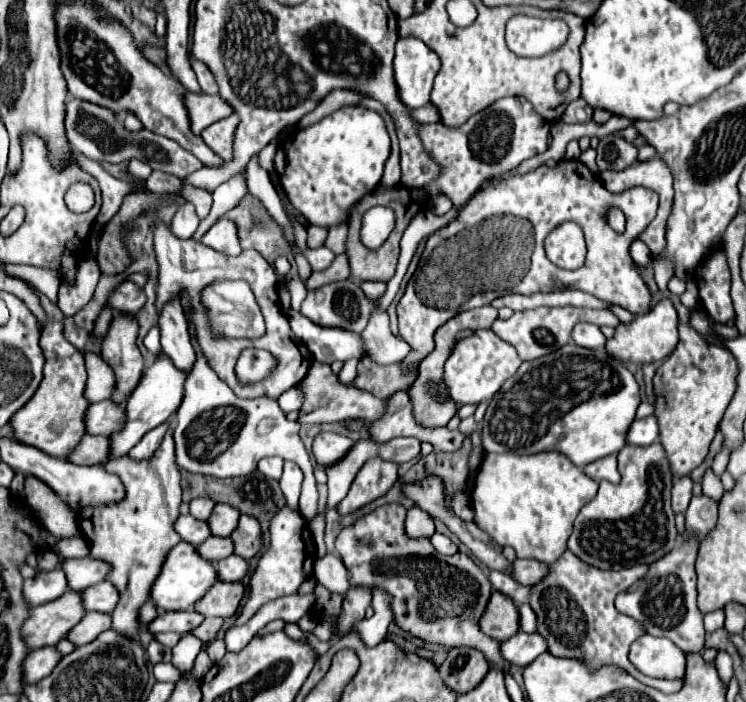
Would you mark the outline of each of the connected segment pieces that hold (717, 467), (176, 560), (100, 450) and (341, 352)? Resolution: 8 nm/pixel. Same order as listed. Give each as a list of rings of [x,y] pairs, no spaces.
[[[722,447],[721,451],[715,456],[712,464],[712,470],[717,477],[720,478],[724,470],[726,470],[729,461],[730,452],[727,448]]]
[[[176,544],[166,554],[166,560],[162,564],[160,574],[156,576],[152,588],[150,588],[150,600],[154,602],[156,610],[194,610],[194,604],[210,590],[210,586],[218,580],[214,566],[206,560],[202,560],[192,544]]]
[[[84,434],[82,440],[78,442],[78,446],[64,458],[72,464],[98,464],[102,460],[106,460],[106,452],[110,450],[110,440],[106,440],[106,436],[90,436]]]
[[[290,310],[288,312],[292,332],[306,344],[306,348],[312,352],[314,360],[332,364],[336,360],[348,360],[348,358],[362,358],[362,338],[360,334],[352,334],[346,330],[334,330],[334,328],[322,328],[318,324],[312,324],[306,316],[300,312]]]

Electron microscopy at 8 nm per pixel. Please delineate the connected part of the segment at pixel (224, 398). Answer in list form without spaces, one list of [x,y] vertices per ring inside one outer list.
[[[192,338],[192,346],[198,352],[198,364],[194,364],[194,372],[186,378],[184,386],[184,400],[176,412],[176,428],[174,428],[174,442],[176,442],[176,462],[180,468],[216,476],[216,478],[234,478],[246,476],[256,470],[256,464],[266,456],[280,456],[282,460],[296,462],[304,475],[299,511],[310,522],[318,512],[318,490],[316,480],[312,474],[310,456],[300,440],[300,424],[286,420],[284,412],[280,410],[278,402],[266,396],[242,400],[238,398],[230,386],[226,386],[216,372],[206,364],[196,340]]]

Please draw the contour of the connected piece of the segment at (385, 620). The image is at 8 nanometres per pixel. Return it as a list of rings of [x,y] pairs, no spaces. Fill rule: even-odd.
[[[374,592],[374,616],[356,622],[352,626],[352,632],[356,632],[368,648],[372,648],[386,638],[390,622],[392,622],[390,596],[386,596],[386,592]]]

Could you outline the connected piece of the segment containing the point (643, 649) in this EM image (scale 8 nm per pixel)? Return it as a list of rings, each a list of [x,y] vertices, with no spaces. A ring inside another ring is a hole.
[[[650,634],[640,636],[630,648],[630,662],[646,676],[684,680],[686,656],[670,644],[666,638],[654,638]]]

